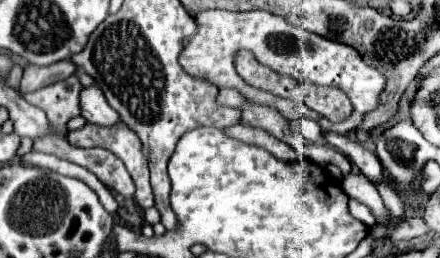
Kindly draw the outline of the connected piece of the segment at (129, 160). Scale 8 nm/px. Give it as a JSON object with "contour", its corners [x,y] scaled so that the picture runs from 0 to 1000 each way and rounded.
{"contour":[[[277,473],[277,481],[259,481],[259,488],[223,488],[223,481],[195,481],[186,488],[182,504],[168,504],[168,512],[155,512],[155,535],[168,566],[177,574],[214,574],[214,566],[227,566],[227,574],[241,574],[250,589],[259,589],[286,643],[286,659],[295,667],[305,713],[309,713],[309,744],[305,744],[305,775],[309,791],[325,814],[341,806],[350,791],[350,760],[345,760],[345,721],[341,721],[341,698],[336,698],[336,620],[332,605],[323,597],[323,558],[314,543],[314,527]]]}

